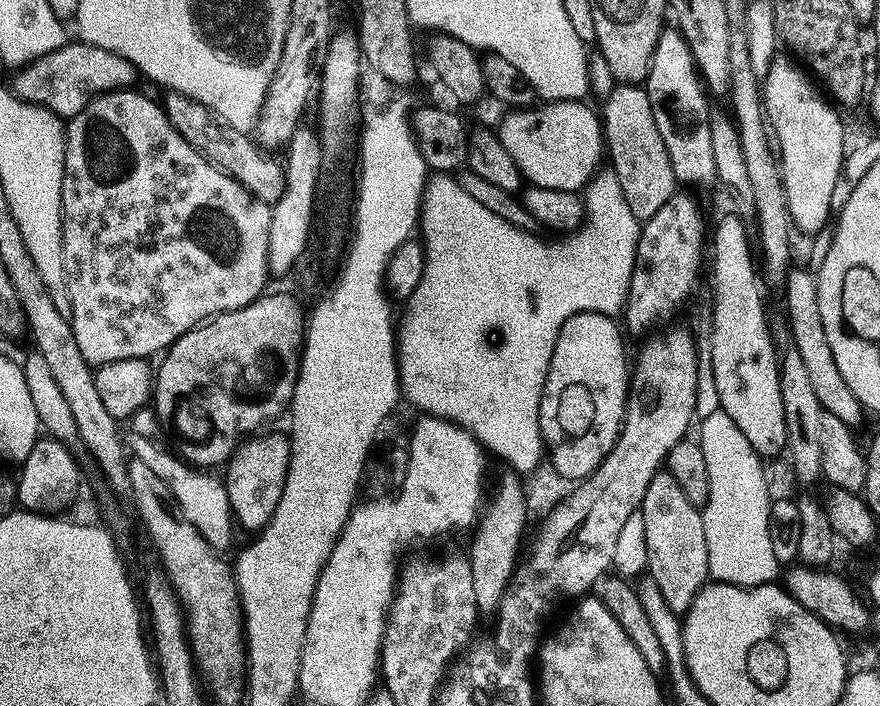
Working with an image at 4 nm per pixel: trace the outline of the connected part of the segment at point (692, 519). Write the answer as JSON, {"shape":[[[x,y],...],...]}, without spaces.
{"shape":[[[666,470],[660,471],[648,488],[641,506],[648,545],[648,572],[666,598],[668,608],[684,616],[692,609],[697,594],[709,583],[710,570],[706,530],[701,509],[694,507],[677,479]]]}

